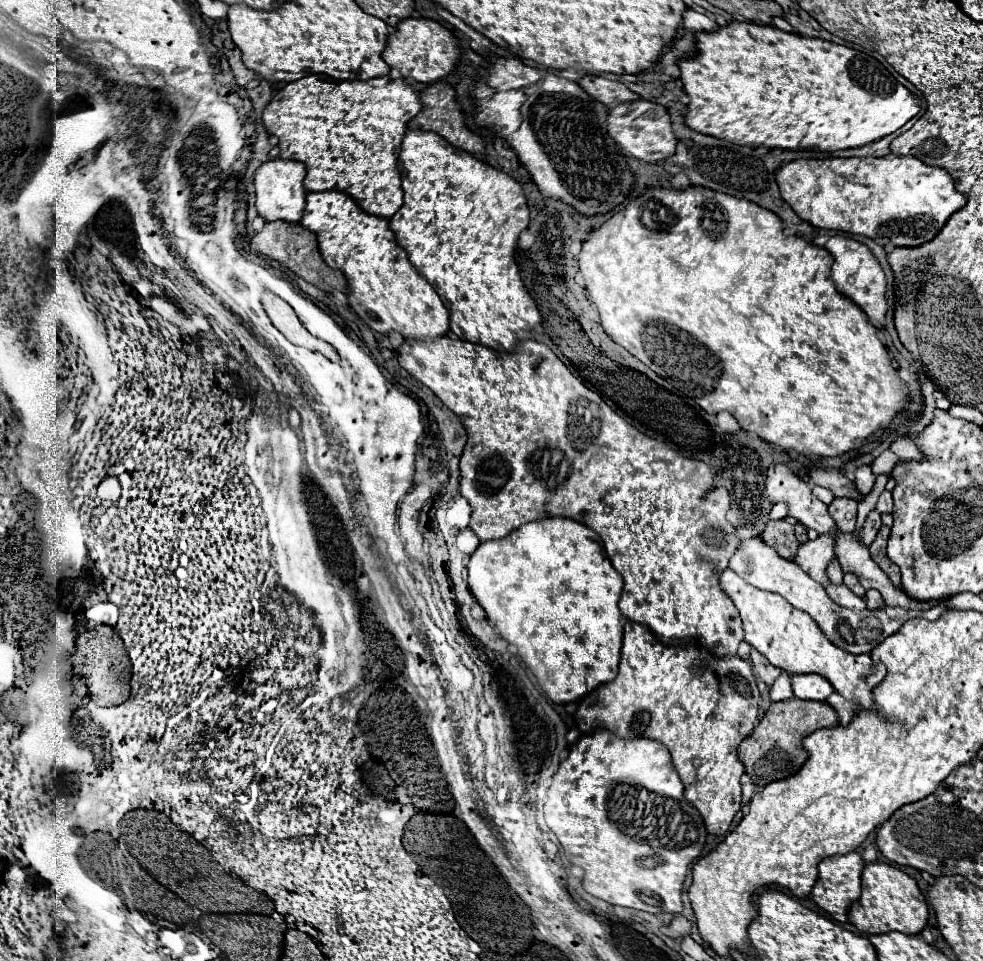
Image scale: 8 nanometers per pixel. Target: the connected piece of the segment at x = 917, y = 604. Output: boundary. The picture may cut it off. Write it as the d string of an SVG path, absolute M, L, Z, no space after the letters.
M849 533L835 535L835 557L843 573L855 573L859 577L859 583L865 589L877 589L887 605L899 605L903 609L923 611L945 601L945 599L939 599L939 601L911 599L903 589L895 587L881 569L877 569L877 565L873 563L869 555L869 549L861 545L861 541L855 535L849 535Z

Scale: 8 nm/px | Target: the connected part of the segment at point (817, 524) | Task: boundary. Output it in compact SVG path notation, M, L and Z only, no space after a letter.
M771 465L767 471L767 497L773 503L785 503L789 515L801 521L807 529L815 529L819 535L837 533L837 525L827 513L827 505L821 503L809 489L809 485L789 471L787 465Z

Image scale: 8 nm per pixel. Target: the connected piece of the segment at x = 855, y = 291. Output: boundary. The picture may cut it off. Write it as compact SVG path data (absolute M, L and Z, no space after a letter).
M835 235L827 241L825 249L833 255L835 263L833 263L833 281L837 285L837 291L847 295L853 303L857 303L865 315L869 317L869 321L875 327L885 327L885 313L887 313L887 281L885 281L885 273L881 269L881 265L877 263L877 259L873 257L873 253L859 241L849 239L849 237L841 237Z

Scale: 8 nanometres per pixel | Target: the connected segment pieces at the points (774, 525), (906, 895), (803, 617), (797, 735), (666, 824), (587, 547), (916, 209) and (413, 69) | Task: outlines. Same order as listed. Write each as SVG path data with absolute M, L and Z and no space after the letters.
M769 521L763 531L763 541L785 559L793 557L799 549L799 541L793 535L793 525L787 521Z
M867 863L861 881L861 899L853 903L849 911L849 921L863 933L889 933L899 931L905 935L919 935L929 919L929 909L923 893L919 891L915 879L911 879L901 869L887 863Z
M727 569L721 575L721 587L733 599L735 607L741 613L745 641L751 647L755 647L761 655L765 655L771 665L787 673L817 673L825 677L833 685L833 689L847 701L853 701L867 711L877 711L873 689L887 675L883 663L875 665L869 655L851 655L847 651L841 651L823 635L823 631L811 615L795 609L785 599L781 599L781 595L753 589L731 569Z
M785 699L771 703L761 723L753 729L753 733L739 745L739 757L745 765L747 775L755 785L765 787L773 781L787 779L795 775L803 763L807 761L807 751L803 749L803 739L817 729L839 725L839 717L829 703L821 701L801 701L801 699Z
M595 729L589 735L579 737L571 749L569 749L569 757L565 761L561 761L559 771L553 775L553 785L549 787L545 805L543 805L543 813L545 813L545 821L549 825L549 829L557 835L567 859L573 865L579 865L585 869L585 877L583 877L583 887L587 893L611 903L611 905L621 905L621 907L631 907L631 909L641 909L641 911L649 911L649 913L681 913L683 911L683 901L681 901L681 891L683 891L683 881L687 877L689 867L693 865L695 859L699 859L705 839L707 839L707 829L705 823L699 815L699 811L685 799L683 795L683 783L677 775L677 771L673 769L671 763L671 755L669 751L653 741L653 739L623 739L623 737L613 737L613 733L607 729Z
M549 517L543 521L535 521L535 523L525 523L523 527L515 529L513 533L509 533L503 539L495 539L495 541L485 541L481 543L475 553L469 557L469 587L473 597L477 599L477 603L485 609L487 619L497 627L499 635L517 647L519 657L523 659L523 663L531 669L531 673L537 677L541 689L545 691L545 695L553 701L553 703L571 703L581 699L585 693L591 693L595 687L599 687L601 683L609 683L613 677L617 677L620 662L620 653L622 648L623 633L625 625L625 617L619 611L617 603L621 597L621 589L623 589L623 579L621 575L613 569L611 561L607 559L603 547L601 547L601 539L597 537L597 533L593 533L593 529L589 529L587 525L581 525L573 519L559 519L559 517Z
M867 157L867 159L797 159L777 169L781 197L807 223L819 229L835 229L865 235L881 247L919 247L937 237L947 219L959 211L967 197L959 193L943 169L933 169L915 157Z
M407 17L387 37L387 45L381 57L389 67L399 69L403 77L415 79L419 83L435 83L453 71L457 57L459 57L459 47L457 47L457 39L453 37L453 33L447 31L437 21L423 19L423 17L419 19Z

